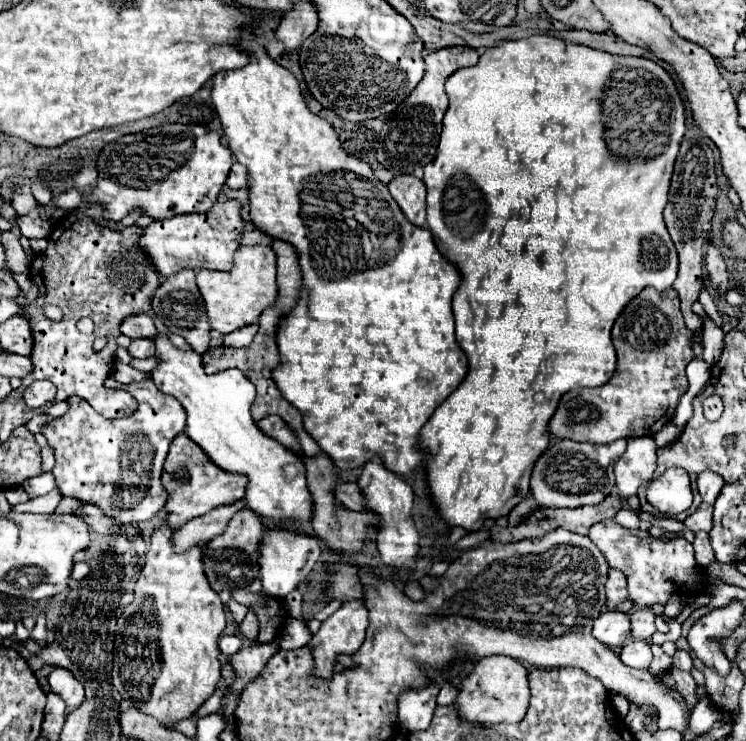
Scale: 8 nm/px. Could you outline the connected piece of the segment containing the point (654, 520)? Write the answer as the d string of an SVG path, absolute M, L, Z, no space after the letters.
M641 510L638 512L638 516L643 521L650 522L653 526L665 526L665 529L675 534L680 534L680 532L683 532L686 529L683 522L673 518L657 518L656 516Z

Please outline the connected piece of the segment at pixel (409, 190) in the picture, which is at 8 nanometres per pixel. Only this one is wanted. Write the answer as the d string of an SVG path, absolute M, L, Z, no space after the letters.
M413 174L395 176L389 182L389 192L399 204L405 218L415 226L425 226L425 184Z

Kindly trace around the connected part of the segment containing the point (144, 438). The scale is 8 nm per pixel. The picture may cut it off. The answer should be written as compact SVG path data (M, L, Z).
M107 378L107 388L121 388L127 390L137 400L137 410L121 420L107 420L101 414L97 414L83 398L67 398L69 410L61 418L53 418L47 422L41 430L41 434L47 438L53 454L55 454L55 466L51 474L55 476L55 482L63 496L77 498L81 502L97 506L105 516L117 518L121 524L139 524L145 520L151 520L155 514L161 512L161 508L167 502L167 492L161 486L161 470L165 456L169 452L171 440L185 430L185 410L181 404L169 396L157 390L151 378L123 386L115 382L113 378Z

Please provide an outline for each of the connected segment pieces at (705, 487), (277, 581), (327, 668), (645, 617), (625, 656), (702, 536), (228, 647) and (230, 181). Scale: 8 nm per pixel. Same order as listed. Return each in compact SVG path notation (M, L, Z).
M705 470L697 476L697 490L699 490L701 498L709 504L715 502L717 494L721 492L723 486L725 486L725 480L719 474L713 474L711 470Z
M269 530L261 538L259 546L259 574L261 574L261 584L263 592L269 596L279 596L285 598L291 590L299 586L319 560L321 546L319 540L307 534L295 534L289 530Z
M363 600L345 602L333 616L329 616L329 618L321 624L319 632L313 634L313 638L311 638L309 644L307 644L307 648L309 648L311 654L313 654L313 662L315 662L315 666L313 666L313 676L329 682L329 678L333 678L333 674L335 674L337 658L339 658L341 654L353 656L353 654L361 648L361 644L363 644L363 640L365 640L365 628L367 628L367 626L369 626L369 610L367 610L367 606L365 606Z
M641 608L631 614L631 634L637 640L649 640L655 634L655 614L649 608Z
M631 642L631 644L623 646L623 652L621 652L621 662L623 664L627 664L631 668L649 668L651 660L653 660L653 654L651 654L649 644Z
M700 531L694 533L695 543L693 543L695 549L695 558L697 563L702 567L707 567L709 564L715 562L713 556L713 549L710 544L708 533Z
M223 636L223 638L219 640L219 650L221 650L223 654L227 654L227 656L237 654L239 648L241 648L241 638L237 638L237 636Z
M235 162L231 166L231 172L229 172L225 184L229 188L245 188L247 186L247 170L245 170L245 166L241 166L239 162Z

